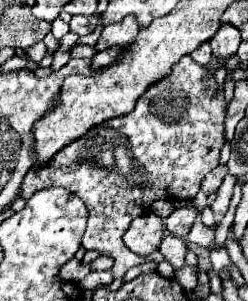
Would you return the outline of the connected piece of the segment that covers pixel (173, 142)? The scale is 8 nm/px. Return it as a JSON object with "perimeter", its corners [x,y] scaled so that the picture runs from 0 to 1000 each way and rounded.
{"perimeter":[[[742,183],[702,223],[694,243],[613,276],[605,296],[573,309],[548,336],[532,375],[500,389],[460,389],[355,429],[347,449],[298,462],[258,495],[242,495],[194,548],[129,555],[89,608],[81,648],[129,654],[153,628],[177,621],[266,621],[298,648],[315,648],[355,694],[355,754],[331,787],[331,821],[347,834],[395,834],[419,854],[460,860],[444,907],[460,927],[492,920],[524,887],[589,867],[669,867],[657,847],[629,834],[593,854],[540,847],[492,807],[500,767],[524,754],[524,734],[589,708],[621,668],[685,661],[685,668],[766,668],[806,635],[815,595],[879,548],[887,488],[903,475],[903,395],[911,395],[911,322],[903,296],[879,289],[871,262],[847,256],[831,223],[798,216],[766,183]]]}

